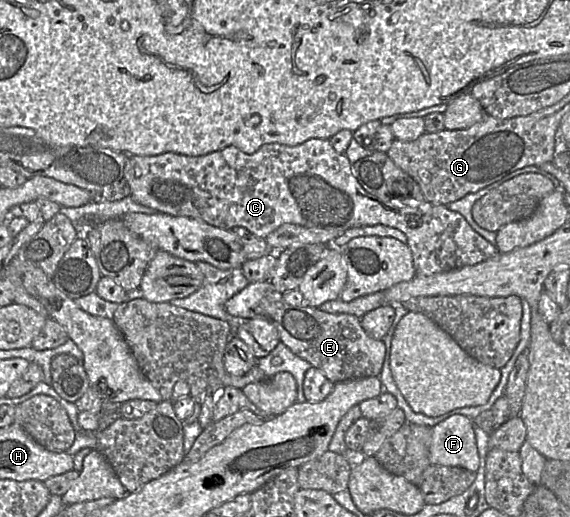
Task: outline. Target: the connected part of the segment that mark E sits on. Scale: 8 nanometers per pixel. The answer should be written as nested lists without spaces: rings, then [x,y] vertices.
[[[268,281],[249,283],[243,290],[231,297],[225,304],[228,314],[237,320],[259,318],[270,321],[277,329],[280,342],[286,345],[295,355],[308,361],[334,384],[351,379],[379,376],[384,363],[386,346],[383,340],[370,337],[361,326],[361,318],[350,314],[331,314],[319,307],[302,304],[294,306],[283,300],[283,293],[278,292]]]

